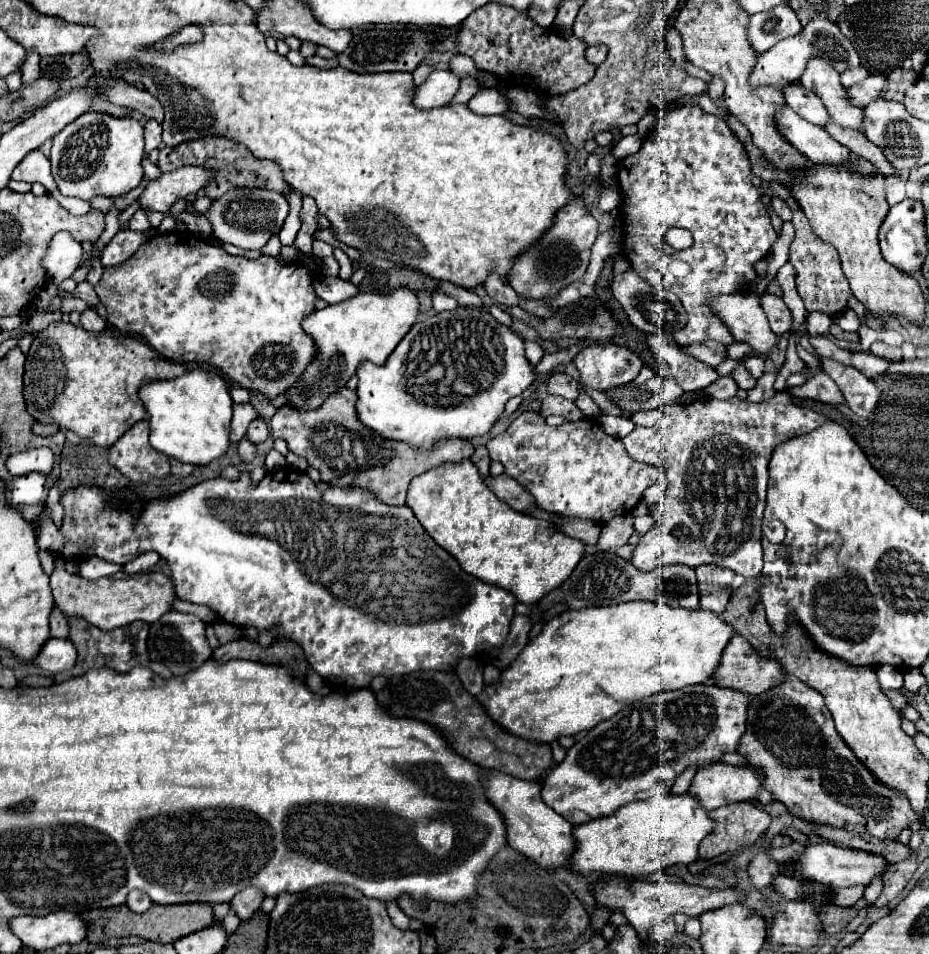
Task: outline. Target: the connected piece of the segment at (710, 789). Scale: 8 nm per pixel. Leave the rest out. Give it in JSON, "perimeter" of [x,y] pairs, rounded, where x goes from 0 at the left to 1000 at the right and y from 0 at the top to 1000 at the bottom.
{"perimeter":[[[767,800],[755,804],[744,823],[742,833],[752,840],[752,844],[761,850],[811,838],[813,831],[819,827],[821,808],[813,808],[806,804],[789,804],[780,800]]]}

